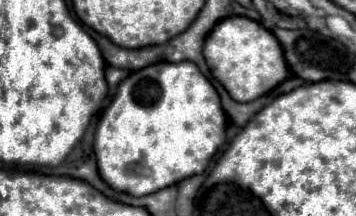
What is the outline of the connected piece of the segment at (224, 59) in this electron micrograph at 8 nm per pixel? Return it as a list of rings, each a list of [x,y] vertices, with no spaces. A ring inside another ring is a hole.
[[[244,16],[226,18],[214,26],[204,44],[204,58],[214,78],[230,92],[236,102],[252,102],[268,94],[290,74],[282,46],[276,36],[260,22]]]

